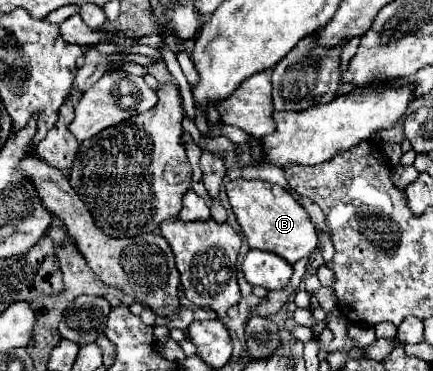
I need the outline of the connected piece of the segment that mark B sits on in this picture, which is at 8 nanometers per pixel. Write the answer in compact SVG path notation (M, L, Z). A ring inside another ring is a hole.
M232 180L226 184L226 194L251 249L274 252L288 264L316 250L318 236L308 212L282 186L264 180Z

